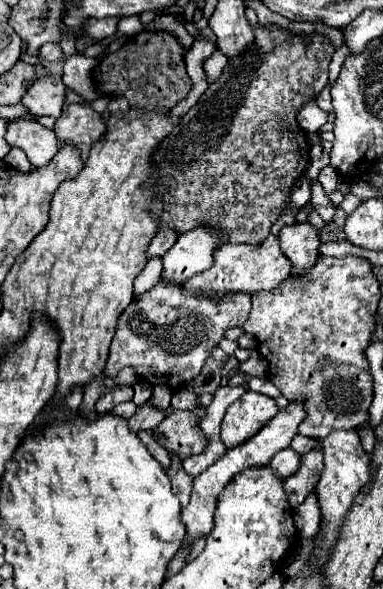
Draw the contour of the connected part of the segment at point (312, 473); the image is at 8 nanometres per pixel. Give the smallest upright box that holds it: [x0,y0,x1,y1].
[283,446,323,508]

